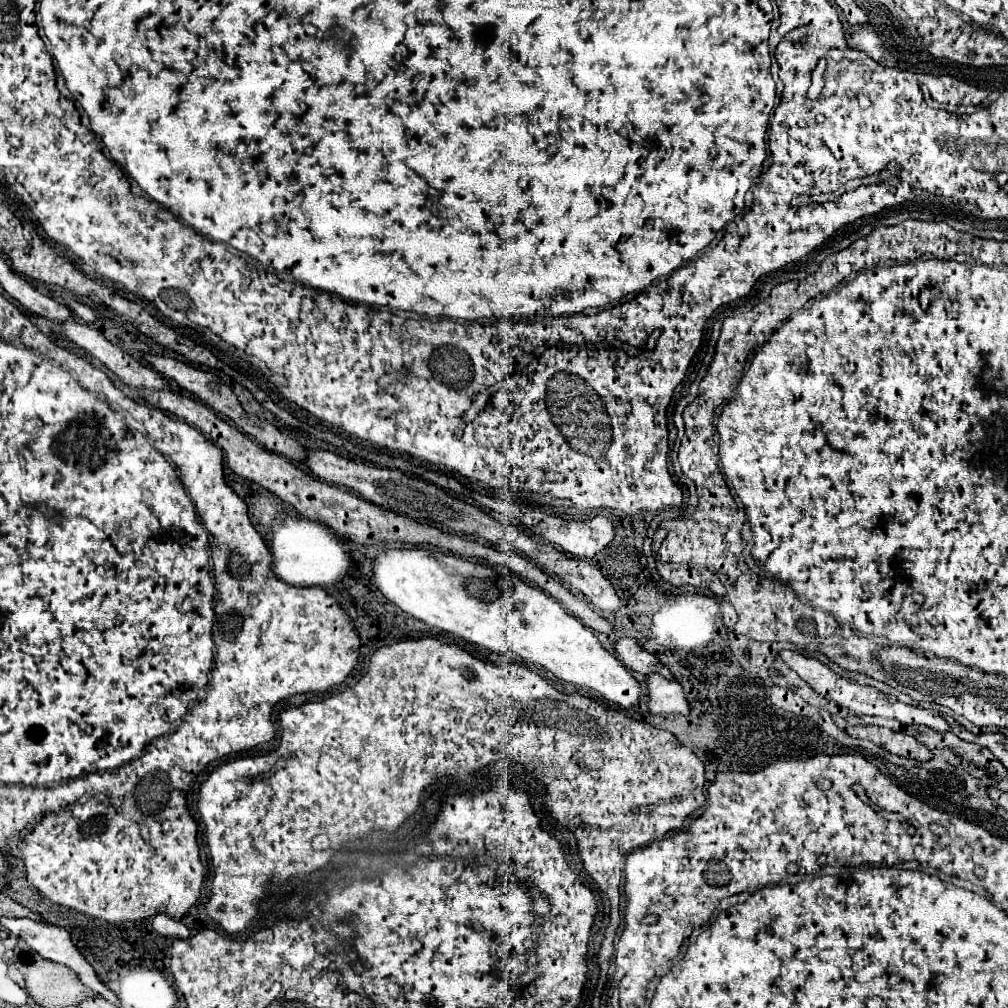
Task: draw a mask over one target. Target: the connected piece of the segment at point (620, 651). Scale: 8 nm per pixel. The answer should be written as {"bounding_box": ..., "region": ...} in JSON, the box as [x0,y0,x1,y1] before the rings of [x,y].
{"bounding_box":[614,636,672,678],"region":[[[628,636],[618,638],[616,644],[614,644],[614,654],[628,670],[634,670],[634,672],[640,672],[640,674],[658,672],[666,678],[672,678],[670,670],[654,654],[644,650],[634,638],[628,638]]]}

